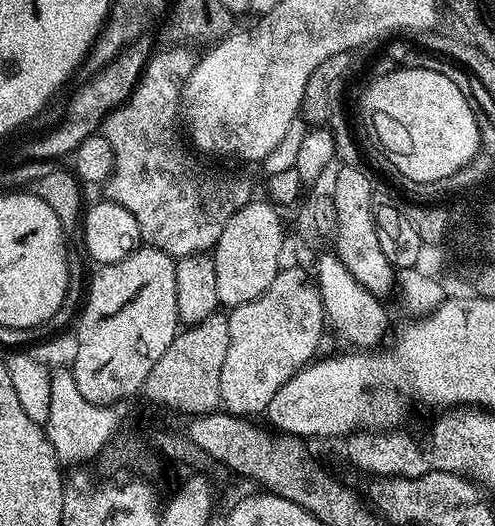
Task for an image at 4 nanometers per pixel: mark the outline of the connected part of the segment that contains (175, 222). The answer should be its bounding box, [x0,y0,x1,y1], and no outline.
[101,56,253,259]

